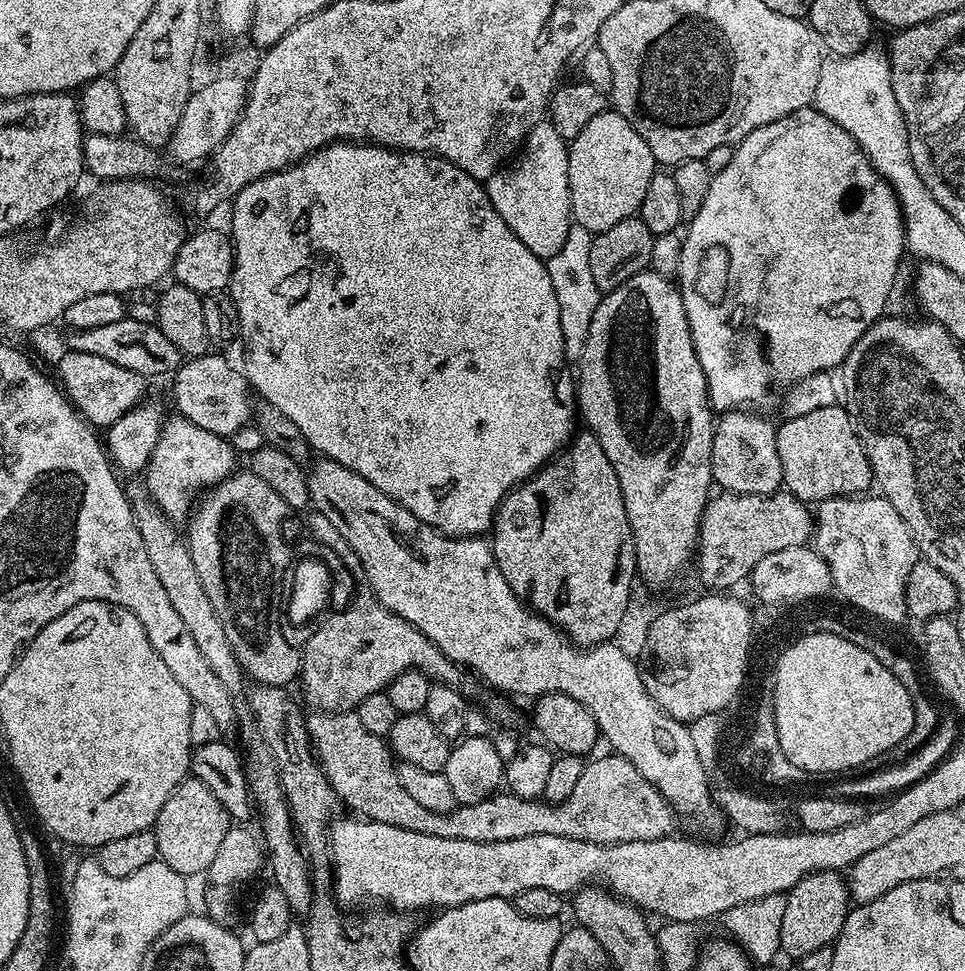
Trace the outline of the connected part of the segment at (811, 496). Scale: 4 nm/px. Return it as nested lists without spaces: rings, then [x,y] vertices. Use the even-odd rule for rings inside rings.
[[[837,403],[802,414],[802,418],[787,418],[783,423],[776,430],[783,487],[799,500],[819,502],[835,496],[858,496],[873,487],[872,467],[847,408]]]

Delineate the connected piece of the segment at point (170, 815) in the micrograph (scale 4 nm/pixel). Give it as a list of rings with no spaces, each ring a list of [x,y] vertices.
[[[194,778],[183,780],[166,798],[166,806],[158,814],[154,831],[158,842],[158,858],[170,866],[170,870],[178,870],[185,878],[193,878],[207,873],[210,862],[214,862],[214,854],[218,854],[218,846],[222,846],[222,838],[226,838],[230,827],[230,818],[226,810],[222,810],[222,802],[202,786]]]

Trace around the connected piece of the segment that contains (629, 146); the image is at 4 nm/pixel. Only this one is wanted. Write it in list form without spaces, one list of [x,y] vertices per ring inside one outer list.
[[[615,110],[598,114],[598,118],[591,120],[586,130],[582,130],[582,134],[578,134],[578,138],[568,144],[568,177],[573,221],[595,234],[610,230],[610,226],[637,215],[642,206],[642,198],[646,198],[646,186],[650,186],[650,178],[657,171],[658,165],[654,154],[650,154],[650,146],[646,146],[642,134],[638,134],[638,130],[634,130],[634,126],[626,122],[626,118],[619,116]]]

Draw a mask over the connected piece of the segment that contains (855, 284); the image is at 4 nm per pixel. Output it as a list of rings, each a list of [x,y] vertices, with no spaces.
[[[815,106],[786,114],[786,118],[778,118],[778,122],[770,122],[754,130],[735,145],[730,166],[713,175],[708,199],[702,202],[702,210],[698,210],[694,219],[687,221],[686,228],[688,232],[683,233],[678,287],[686,318],[690,322],[694,350],[698,354],[698,362],[702,362],[702,374],[706,374],[708,402],[720,414],[740,409],[775,409],[778,394],[794,382],[815,372],[839,369],[850,354],[854,342],[858,342],[870,325],[885,315],[887,308],[884,307],[892,296],[892,287],[900,272],[900,259],[906,256],[904,216],[900,213],[900,203],[894,190],[881,178],[854,138],[850,138],[850,134],[846,134],[838,122],[826,118],[826,114],[822,114]]]

